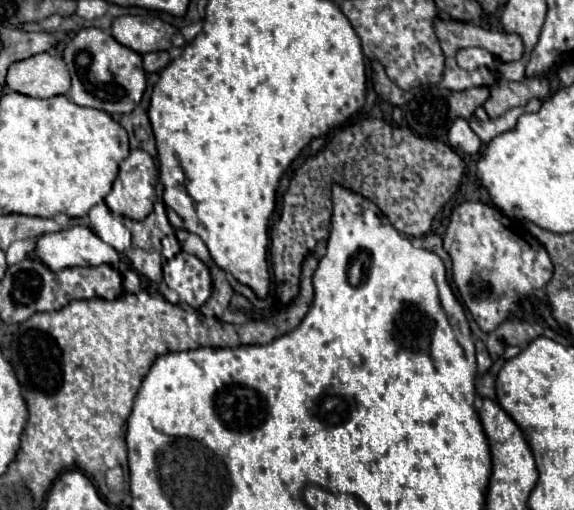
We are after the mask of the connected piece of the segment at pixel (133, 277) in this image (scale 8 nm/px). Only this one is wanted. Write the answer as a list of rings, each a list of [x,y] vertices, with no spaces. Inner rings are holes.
[[[128,270],[124,274],[124,288],[126,288],[126,292],[132,292],[132,294],[140,292],[140,276],[134,270]]]

